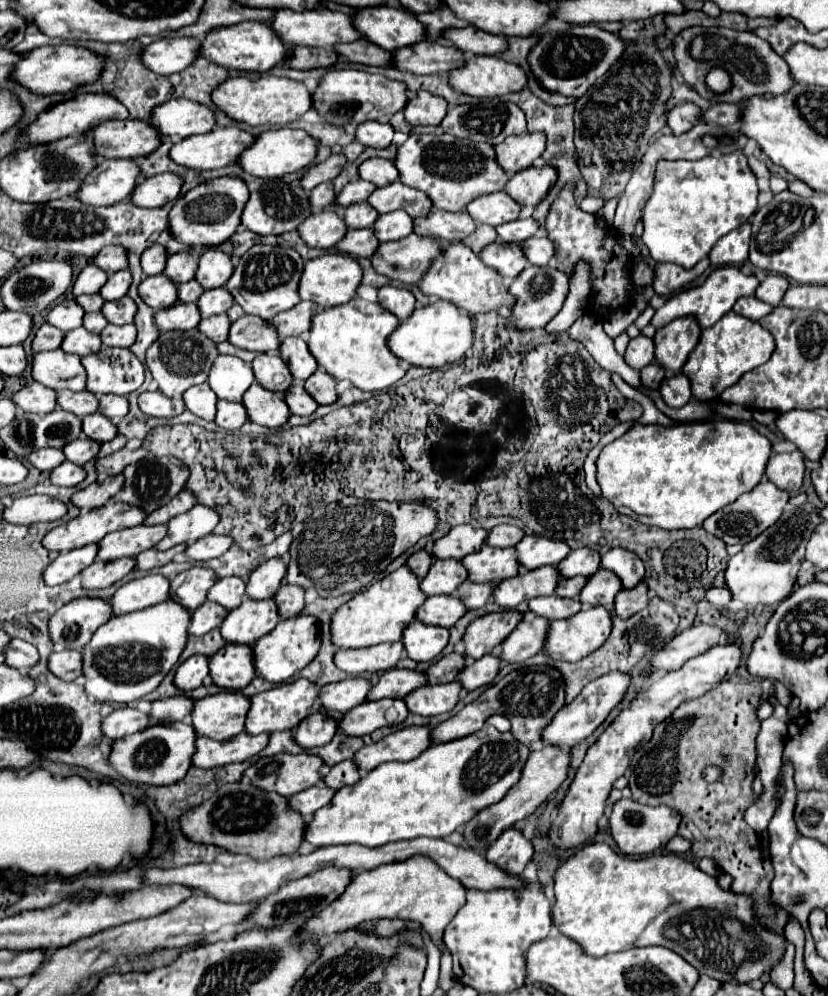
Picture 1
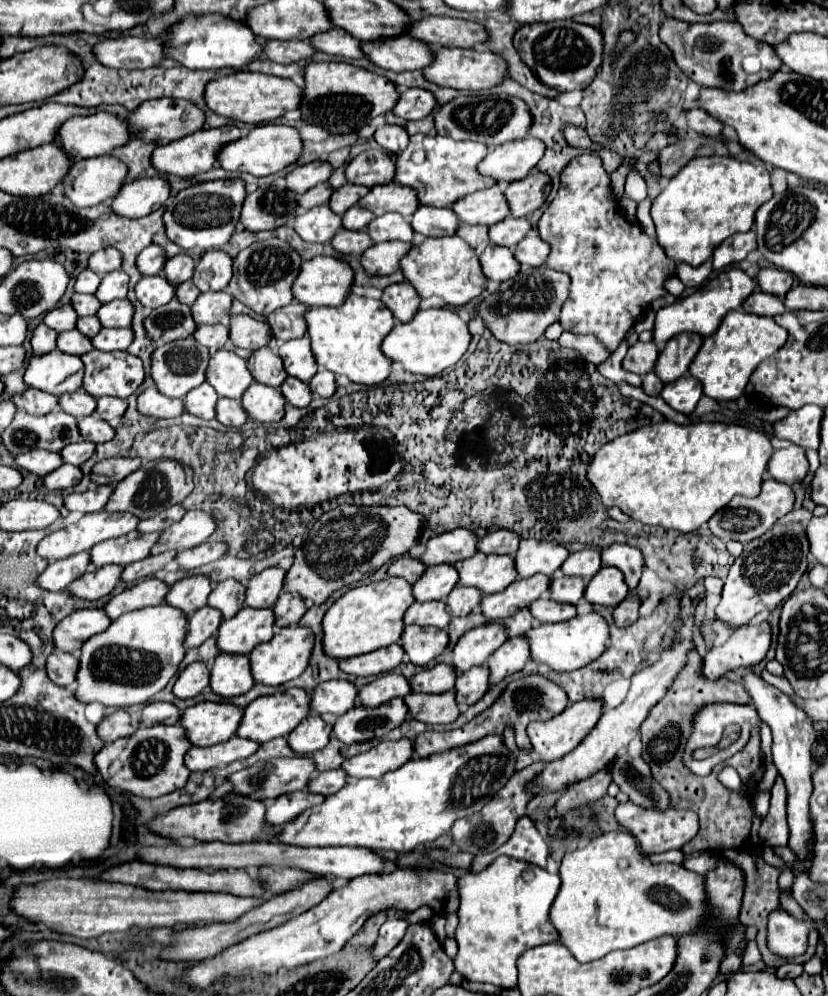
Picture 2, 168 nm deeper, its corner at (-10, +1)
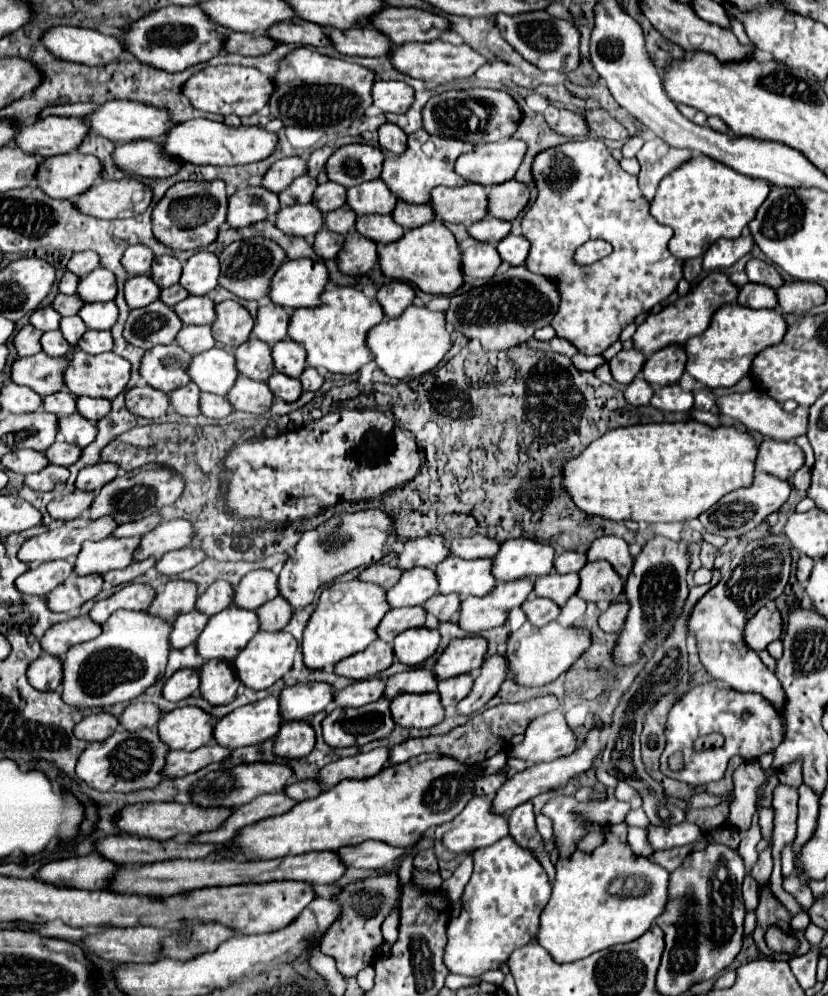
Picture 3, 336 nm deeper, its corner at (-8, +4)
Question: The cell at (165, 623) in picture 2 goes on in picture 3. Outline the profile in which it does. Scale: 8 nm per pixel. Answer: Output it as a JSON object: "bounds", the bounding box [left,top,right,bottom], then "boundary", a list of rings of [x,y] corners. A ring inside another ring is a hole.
{"bounds":[62,610,170,708],"boundary":[[[118,610],[106,624],[102,634],[94,640],[76,644],[64,658],[64,680],[62,700],[78,708],[112,706],[118,702],[132,702],[148,686],[164,676],[168,654],[170,654],[170,632],[168,620],[154,616],[146,610]]]}

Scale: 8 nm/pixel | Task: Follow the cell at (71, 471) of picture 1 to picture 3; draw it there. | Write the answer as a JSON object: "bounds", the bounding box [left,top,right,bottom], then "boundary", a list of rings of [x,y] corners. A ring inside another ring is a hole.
{"bounds":[24,464,70,492],"boundary":[[[50,464],[50,466],[46,466],[42,472],[28,474],[24,482],[26,482],[26,486],[30,486],[32,490],[50,492],[56,484],[66,482],[68,476],[70,476],[68,468],[64,468],[64,466],[56,466],[56,464]]]}

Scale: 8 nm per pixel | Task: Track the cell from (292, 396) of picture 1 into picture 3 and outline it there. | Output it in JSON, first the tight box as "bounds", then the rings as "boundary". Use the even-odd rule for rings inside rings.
{"bounds":[268,372,302,402],"boundary":[[[274,372],[268,380],[268,388],[272,390],[272,394],[284,402],[294,402],[300,398],[302,394],[302,384],[298,378],[292,376],[284,376],[280,372]]]}

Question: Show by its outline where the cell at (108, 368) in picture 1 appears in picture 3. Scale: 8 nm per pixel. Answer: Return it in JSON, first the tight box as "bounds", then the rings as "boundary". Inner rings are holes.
{"bounds":[66,352,130,400],"boundary":[[[74,352],[66,370],[66,388],[74,396],[114,400],[130,380],[130,362],[114,352]]]}

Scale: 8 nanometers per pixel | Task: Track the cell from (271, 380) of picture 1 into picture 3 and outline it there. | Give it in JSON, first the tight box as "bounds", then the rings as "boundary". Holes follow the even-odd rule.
{"bounds":[236,336,274,382],"boundary":[[[256,336],[236,348],[238,372],[246,374],[256,382],[266,382],[274,374],[274,360],[270,356],[270,346]]]}

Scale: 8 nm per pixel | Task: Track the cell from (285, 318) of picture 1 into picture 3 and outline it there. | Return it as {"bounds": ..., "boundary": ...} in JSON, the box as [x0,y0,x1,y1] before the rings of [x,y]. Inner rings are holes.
{"bounds":[252,302,290,344],"boundary":[[[268,302],[258,308],[258,316],[252,332],[260,340],[268,344],[276,344],[288,336],[288,324],[290,324],[290,314],[282,306]]]}

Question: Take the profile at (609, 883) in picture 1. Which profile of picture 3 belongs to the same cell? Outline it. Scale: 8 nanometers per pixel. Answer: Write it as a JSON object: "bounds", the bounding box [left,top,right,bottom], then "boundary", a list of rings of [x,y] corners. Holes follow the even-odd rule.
{"bounds":[538,824,670,962],"boundary":[[[626,824],[604,828],[604,844],[594,852],[586,854],[574,850],[570,858],[558,858],[554,892],[540,914],[542,930],[538,932],[538,944],[544,946],[556,962],[574,962],[614,944],[640,938],[666,910],[668,876],[670,872],[666,868],[630,850]],[[618,878],[630,878],[632,892],[614,892],[614,882]]]}

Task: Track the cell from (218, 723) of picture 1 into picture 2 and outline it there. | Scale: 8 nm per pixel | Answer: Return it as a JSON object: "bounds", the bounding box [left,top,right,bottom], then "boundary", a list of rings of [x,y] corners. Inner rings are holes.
{"bounds":[180,701,240,747],"boundary":[[[204,701],[194,707],[188,707],[180,717],[180,725],[184,727],[192,745],[210,747],[216,743],[224,743],[232,735],[236,735],[240,719],[240,707],[232,703]]]}

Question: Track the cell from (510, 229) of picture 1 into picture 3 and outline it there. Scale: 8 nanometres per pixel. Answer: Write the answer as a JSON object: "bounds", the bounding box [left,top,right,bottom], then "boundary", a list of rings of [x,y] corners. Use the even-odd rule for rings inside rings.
{"bounds":[468,216,512,244],"boundary":[[[486,216],[484,220],[480,220],[478,224],[472,224],[468,228],[470,236],[480,240],[480,242],[488,242],[488,244],[498,244],[502,238],[506,238],[510,234],[512,222],[494,218],[494,216]]]}

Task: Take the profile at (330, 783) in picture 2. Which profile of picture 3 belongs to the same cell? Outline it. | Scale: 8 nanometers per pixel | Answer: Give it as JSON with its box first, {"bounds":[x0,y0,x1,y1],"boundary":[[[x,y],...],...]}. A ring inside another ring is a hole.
{"bounds":[286,778,322,800],"boundary":[[[306,778],[306,780],[296,780],[292,784],[286,786],[286,794],[294,800],[308,800],[308,798],[316,798],[318,794],[322,794],[322,782],[318,778]]]}

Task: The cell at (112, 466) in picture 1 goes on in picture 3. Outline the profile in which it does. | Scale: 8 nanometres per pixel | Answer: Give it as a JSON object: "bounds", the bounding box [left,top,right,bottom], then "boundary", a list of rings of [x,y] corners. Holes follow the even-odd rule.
{"bounds":[76,462,120,492],"boundary":[[[98,462],[94,466],[86,466],[80,470],[76,478],[76,488],[78,490],[88,490],[88,492],[98,492],[104,484],[114,480],[118,476],[120,466],[114,462]]]}

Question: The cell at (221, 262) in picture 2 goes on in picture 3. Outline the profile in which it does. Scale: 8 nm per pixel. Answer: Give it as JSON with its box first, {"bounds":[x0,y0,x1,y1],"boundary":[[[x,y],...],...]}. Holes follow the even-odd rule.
{"bounds":[180,250,220,296],"boundary":[[[200,250],[194,256],[188,258],[182,270],[180,284],[192,294],[192,296],[206,296],[218,286],[220,276],[220,260],[214,252]]]}

